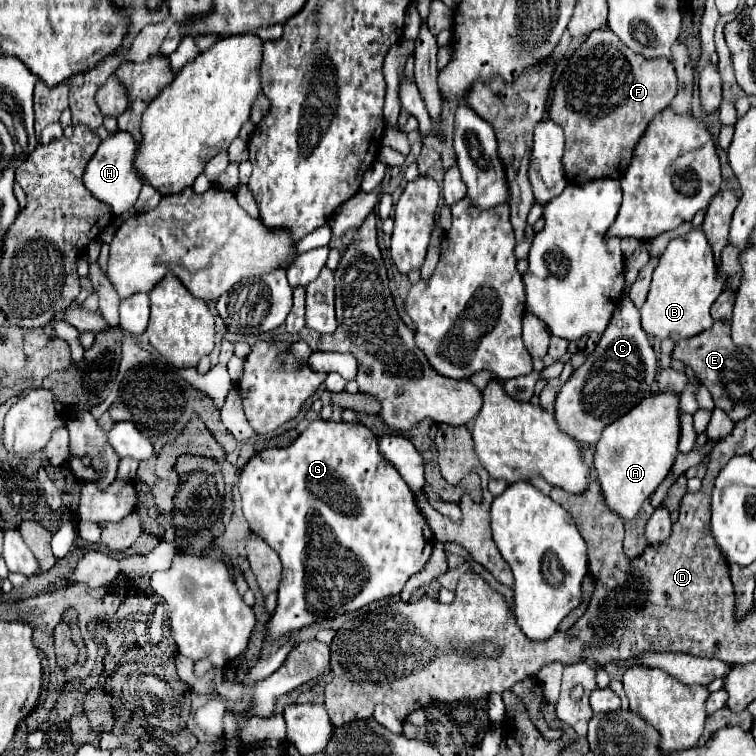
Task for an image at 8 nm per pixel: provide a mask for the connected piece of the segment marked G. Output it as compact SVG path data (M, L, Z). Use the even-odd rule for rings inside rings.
M313 420L305 432L299 434L299 438L285 446L285 448L269 448L269 450L261 450L257 452L243 468L241 472L241 482L239 482L239 490L241 490L241 500L243 500L243 514L249 522L249 528L257 534L261 534L267 544L279 554L281 562L283 562L283 582L279 586L279 604L277 610L273 612L269 626L267 626L267 636L271 640L277 640L279 636L285 636L287 632L295 632L303 626L315 624L315 622L323 622L327 618L335 618L341 616L345 612L353 612L363 608L369 602L387 598L387 596L397 596L405 582L423 570L423 566L427 564L431 550L433 550L433 534L423 518L423 514L417 508L417 502L413 498L413 492L409 490L409 486L403 482L403 478L399 476L399 472L385 464L381 460L381 454L377 450L377 438L375 434L367 428L367 426L359 426L359 424L347 424L347 422L329 422L329 420Z

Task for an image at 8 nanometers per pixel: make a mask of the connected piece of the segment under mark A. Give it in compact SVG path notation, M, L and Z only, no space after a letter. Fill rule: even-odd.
M673 388L655 390L649 398L643 398L629 414L611 422L601 440L595 444L593 466L597 470L599 484L605 492L605 500L613 512L617 512L623 520L633 520L661 484L661 480L669 474L675 456L677 456L677 440L679 440L679 392Z

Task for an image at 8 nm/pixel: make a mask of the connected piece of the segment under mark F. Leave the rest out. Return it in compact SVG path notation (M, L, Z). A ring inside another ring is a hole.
M595 30L569 58L555 84L549 116L565 132L563 168L573 184L595 178L621 178L645 128L677 94L671 60L641 58L611 30Z

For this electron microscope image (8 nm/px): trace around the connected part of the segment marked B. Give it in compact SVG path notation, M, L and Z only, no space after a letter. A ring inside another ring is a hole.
M685 222L679 228L647 242L647 250L651 256L659 256L665 250L661 254L657 270L653 272L649 296L647 296L645 304L641 306L641 324L649 336L655 336L661 340L663 338L683 340L683 338L701 334L703 330L707 330L713 324L709 308L717 300L721 290L725 288L727 278L725 278L725 274L721 274L717 270L713 250L711 250L705 234L701 230L693 229L691 222ZM690 231L691 234L687 234L685 238L677 238Z

